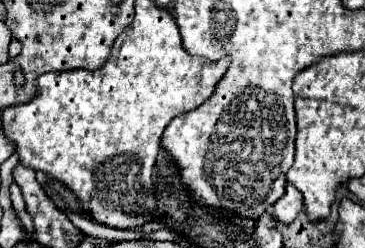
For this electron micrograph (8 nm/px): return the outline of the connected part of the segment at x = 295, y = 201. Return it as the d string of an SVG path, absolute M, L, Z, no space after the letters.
M288 183L288 185L286 185L286 193L276 201L272 215L274 215L274 219L278 219L280 223L290 223L290 221L296 219L298 211L302 209L302 205L304 205L304 203L302 203L300 191L298 191L292 183Z

